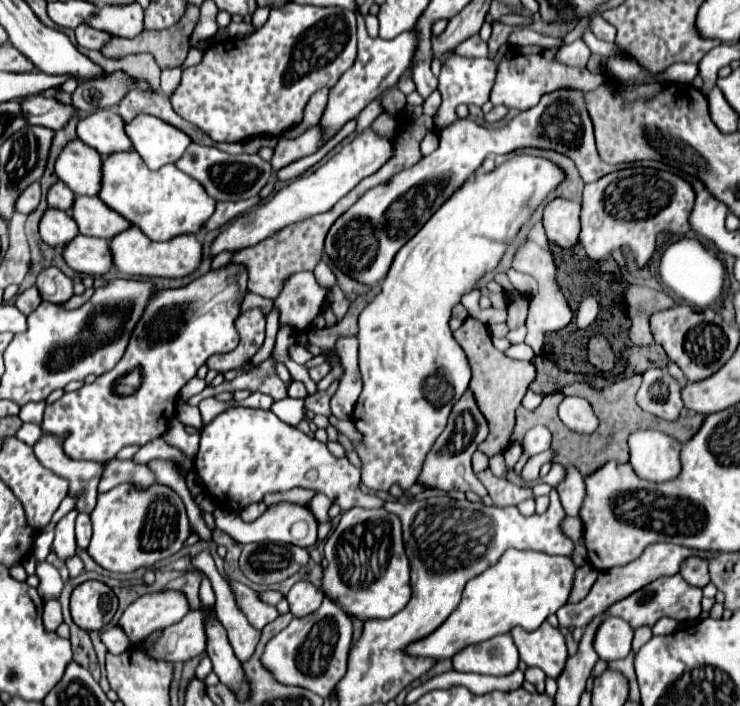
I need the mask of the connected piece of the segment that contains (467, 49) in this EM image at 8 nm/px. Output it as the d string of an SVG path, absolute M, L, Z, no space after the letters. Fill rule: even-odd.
M472 35L466 41L462 41L454 49L454 53L462 55L462 57L488 57L488 47L486 47L486 43L478 35Z

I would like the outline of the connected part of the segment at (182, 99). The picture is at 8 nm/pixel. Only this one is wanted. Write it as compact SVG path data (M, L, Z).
M286 3L272 7L268 21L248 37L232 37L210 45L198 65L184 69L180 85L170 95L174 111L202 129L216 143L236 143L258 135L280 135L302 121L304 105L322 87L332 89L356 59L356 15L342 7Z

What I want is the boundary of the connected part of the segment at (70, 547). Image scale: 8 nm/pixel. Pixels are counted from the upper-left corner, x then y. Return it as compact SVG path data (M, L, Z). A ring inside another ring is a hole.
M70 511L66 517L62 517L56 525L56 537L52 543L52 551L60 561L70 559L76 553L76 539L74 539L74 521L78 511Z

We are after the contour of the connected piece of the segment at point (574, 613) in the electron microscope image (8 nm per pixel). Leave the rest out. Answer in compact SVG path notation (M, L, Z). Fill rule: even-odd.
M654 543L650 547L644 549L642 557L638 557L636 561L628 563L628 565L622 565L622 567L614 567L610 571L602 571L598 575L598 581L594 583L594 587L590 589L588 597L578 603L578 605L572 605L572 603L566 603L564 607L558 609L558 621L560 621L560 627L586 627L590 619L594 619L596 615L604 613L610 605L614 605L616 601L632 595L634 591L646 587L648 583L656 581L658 577L666 577L666 575L676 575L682 567L682 561L686 561L688 557L700 557L700 559L706 559L710 561L710 557L714 557L716 553L702 553L698 549L686 549L686 547L678 547L678 545L672 545L672 543Z

